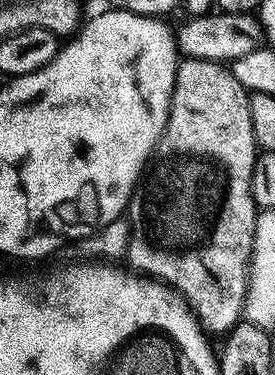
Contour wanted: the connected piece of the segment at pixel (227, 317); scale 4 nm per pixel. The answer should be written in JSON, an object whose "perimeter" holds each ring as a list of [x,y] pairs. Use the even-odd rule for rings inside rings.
{"perimeter":[[[183,59],[179,63],[178,73],[174,79],[174,93],[170,99],[170,117],[166,123],[166,130],[162,133],[162,138],[158,142],[152,167],[145,173],[140,187],[130,197],[128,205],[130,222],[129,267],[139,273],[161,280],[163,283],[169,284],[175,291],[181,292],[187,303],[194,309],[199,324],[210,334],[213,334],[213,332],[225,334],[235,324],[239,323],[242,303],[246,300],[246,277],[250,265],[250,250],[254,245],[254,221],[256,219],[254,195],[250,192],[252,170],[256,159],[256,145],[252,134],[252,114],[248,114],[249,101],[250,98],[245,86],[236,79],[233,71],[225,63],[217,60]]]}

